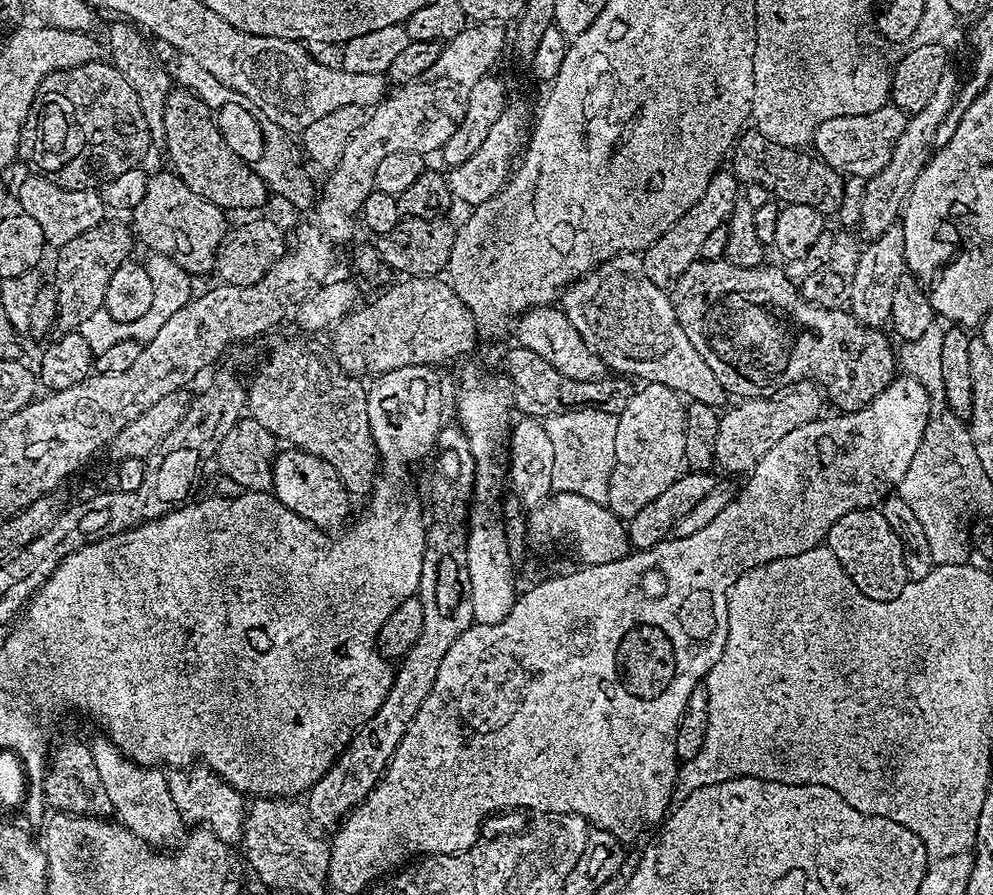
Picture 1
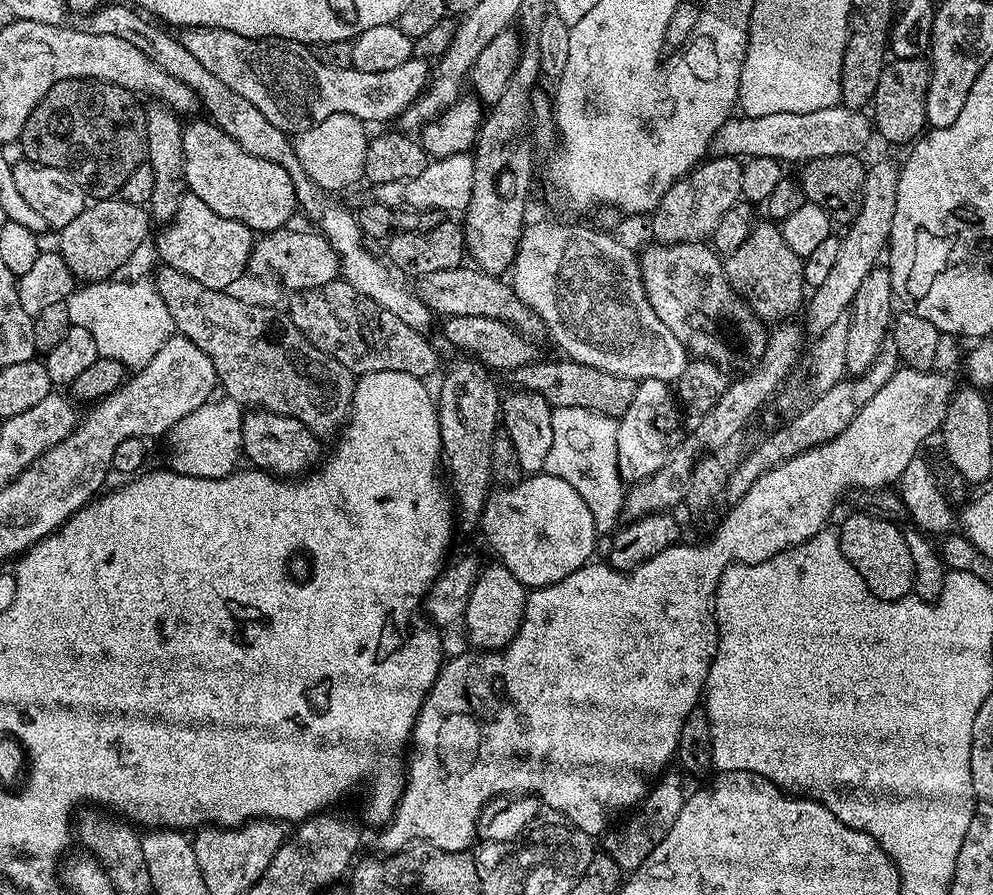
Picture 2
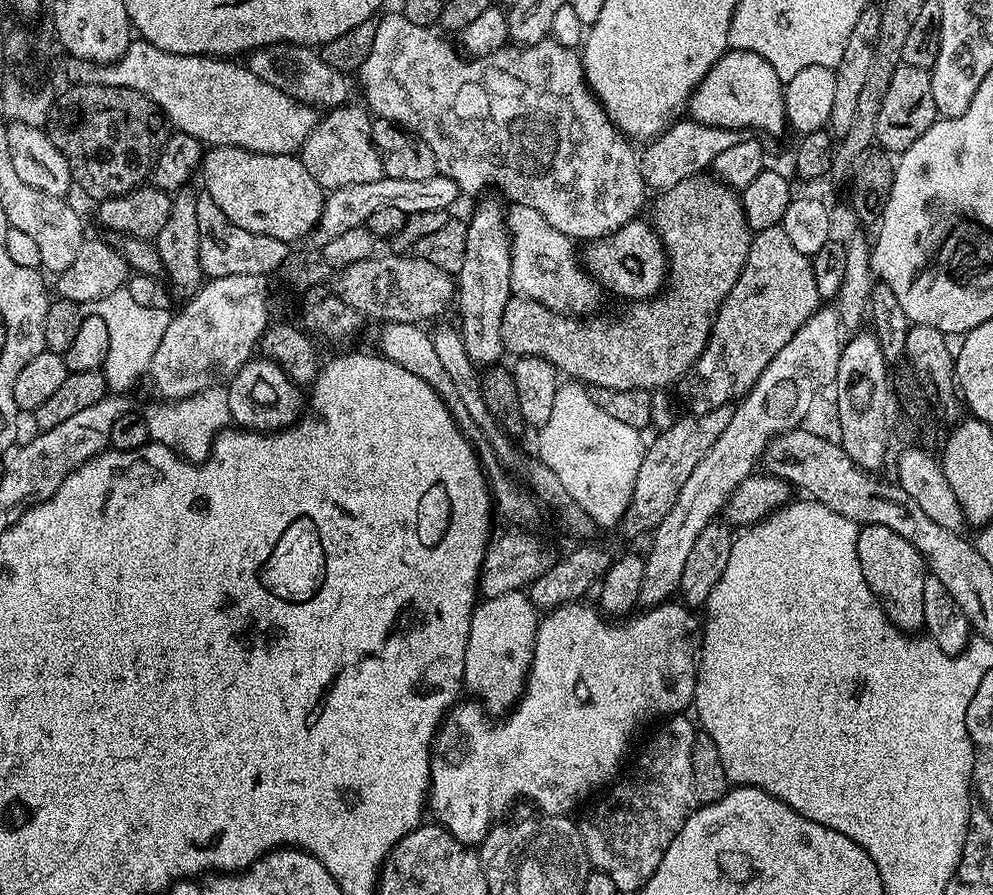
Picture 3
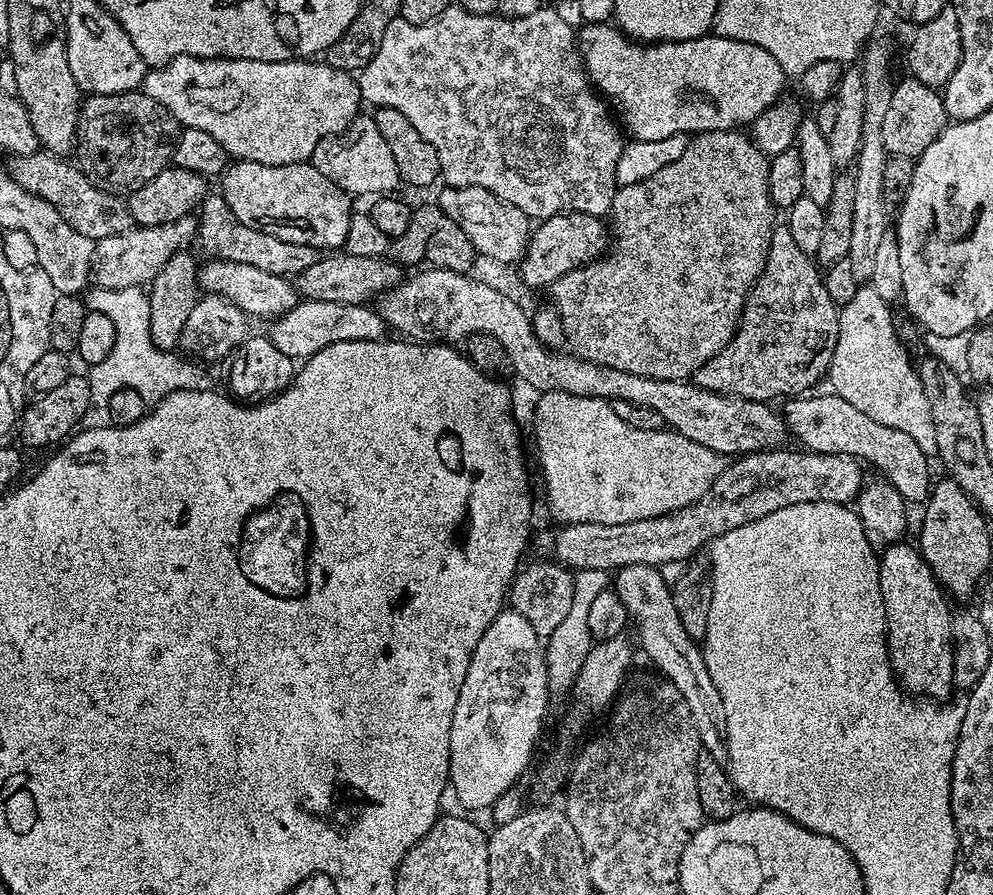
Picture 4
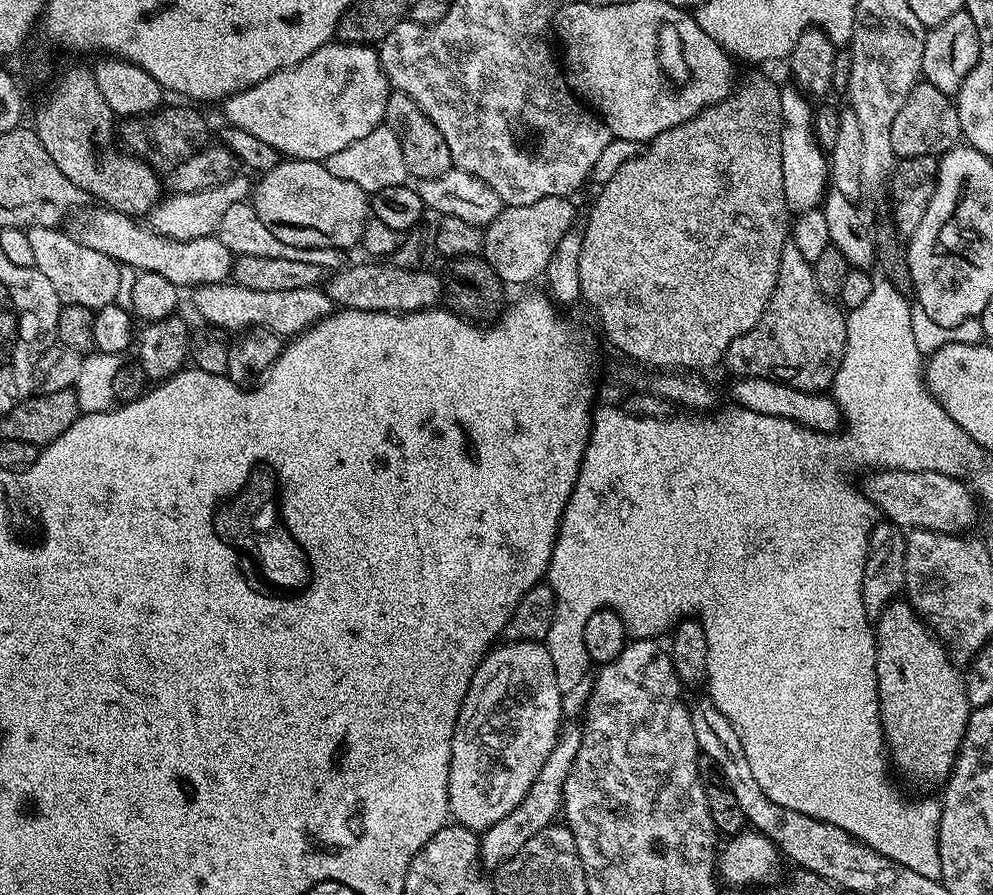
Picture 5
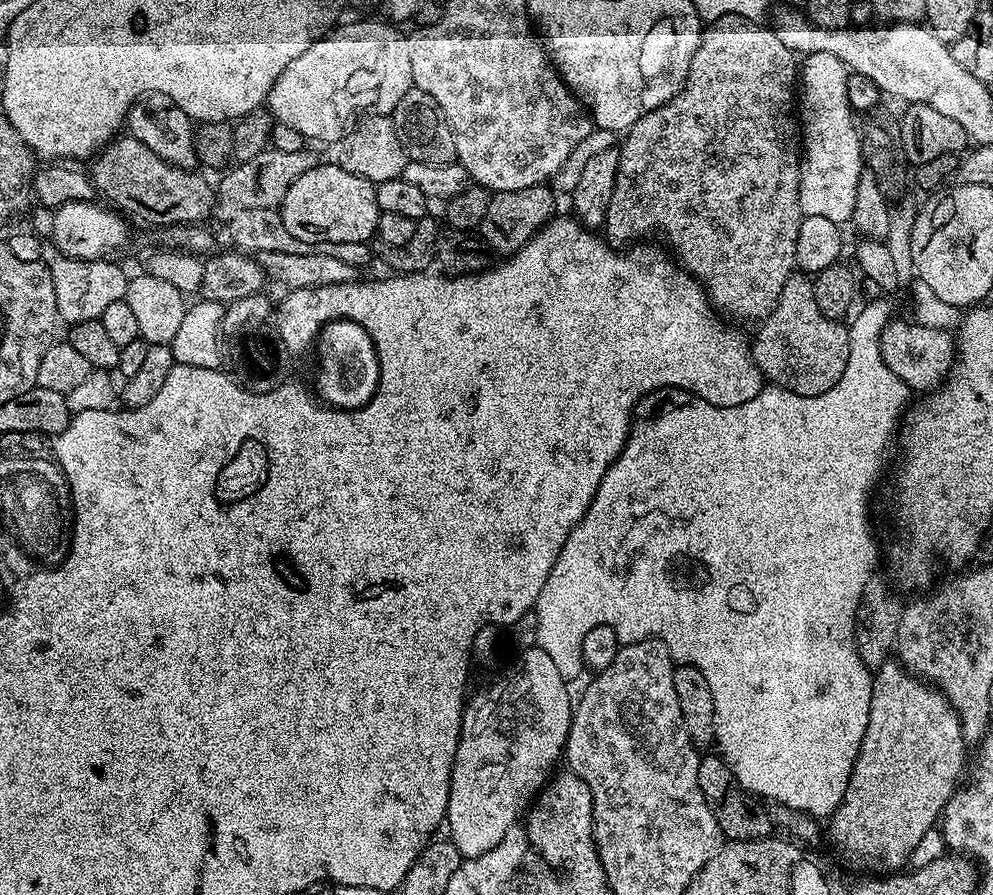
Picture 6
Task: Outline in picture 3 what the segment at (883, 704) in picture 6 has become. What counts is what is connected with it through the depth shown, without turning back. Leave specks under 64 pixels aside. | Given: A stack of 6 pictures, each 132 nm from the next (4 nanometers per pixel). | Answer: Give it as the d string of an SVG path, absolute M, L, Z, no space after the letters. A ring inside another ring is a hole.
M866 524L858 534L858 562L862 566L866 586L874 590L892 625L905 634L919 633L924 627L922 590L929 575L919 550L910 546L906 538L894 534L890 526Z

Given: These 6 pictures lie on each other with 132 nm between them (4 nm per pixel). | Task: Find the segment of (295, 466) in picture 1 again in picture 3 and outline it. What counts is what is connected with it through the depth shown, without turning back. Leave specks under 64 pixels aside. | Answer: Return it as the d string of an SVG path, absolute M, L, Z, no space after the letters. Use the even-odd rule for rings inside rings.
M258 356L243 365L227 383L231 421L245 431L272 432L295 424L303 413L301 389L277 363Z

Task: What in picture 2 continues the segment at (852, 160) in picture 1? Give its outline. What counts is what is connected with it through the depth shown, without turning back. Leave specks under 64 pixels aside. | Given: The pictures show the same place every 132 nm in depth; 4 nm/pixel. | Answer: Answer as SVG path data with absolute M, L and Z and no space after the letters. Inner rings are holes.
M843 105L826 107L822 110L810 112L782 111L777 114L766 114L762 118L753 116L731 116L723 123L713 136L712 152L717 156L735 156L737 158L774 157L781 162L800 160L807 162L818 157L851 156L863 153L868 139L874 136L874 124L871 119L864 117L863 111L846 108Z

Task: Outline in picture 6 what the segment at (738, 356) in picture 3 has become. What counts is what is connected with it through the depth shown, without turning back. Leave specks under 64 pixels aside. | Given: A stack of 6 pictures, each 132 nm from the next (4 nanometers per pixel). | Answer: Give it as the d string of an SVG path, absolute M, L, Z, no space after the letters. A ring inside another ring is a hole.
M800 274L788 279L786 286L782 286L782 294L778 294L778 302L757 328L760 329L756 337L753 335L750 340L750 351L769 385L799 396L817 396L842 378L846 358L850 358L848 330L841 321L826 318L818 310L811 279Z

